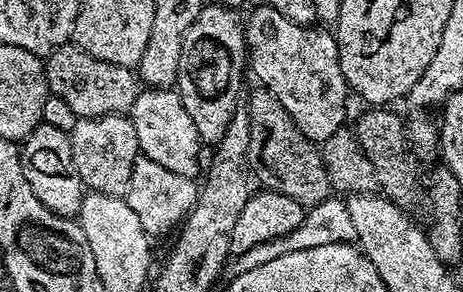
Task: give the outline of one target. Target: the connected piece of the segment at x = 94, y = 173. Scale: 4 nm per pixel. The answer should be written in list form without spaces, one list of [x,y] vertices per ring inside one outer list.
[[[126,115],[98,116],[92,120],[79,118],[69,135],[73,166],[77,166],[84,189],[122,197],[129,186],[129,174],[133,174],[135,161],[141,155],[133,122]]]

